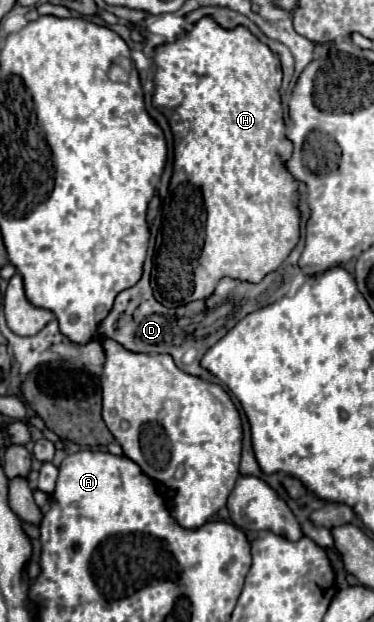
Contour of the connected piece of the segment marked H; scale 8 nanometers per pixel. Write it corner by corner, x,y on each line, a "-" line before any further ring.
203,16
199,22
193,24
189,32
179,36
173,42
165,42
153,50
153,106
169,120
171,132
173,132
173,176
169,182
169,194
167,204
163,206
163,228
157,236
155,246
155,268
151,274
151,288
155,292
155,298
165,306
181,306
193,300
205,300
213,294
217,282
223,276
247,280
247,282
261,282
263,276
277,270
281,262
289,256
291,248
299,240
299,212
293,204
297,198
297,180
285,170
283,162
291,156
291,142
285,138
285,124
283,124
283,108
281,108
281,62
279,58
263,44
259,42
245,26
235,26
231,30
221,28
211,16

